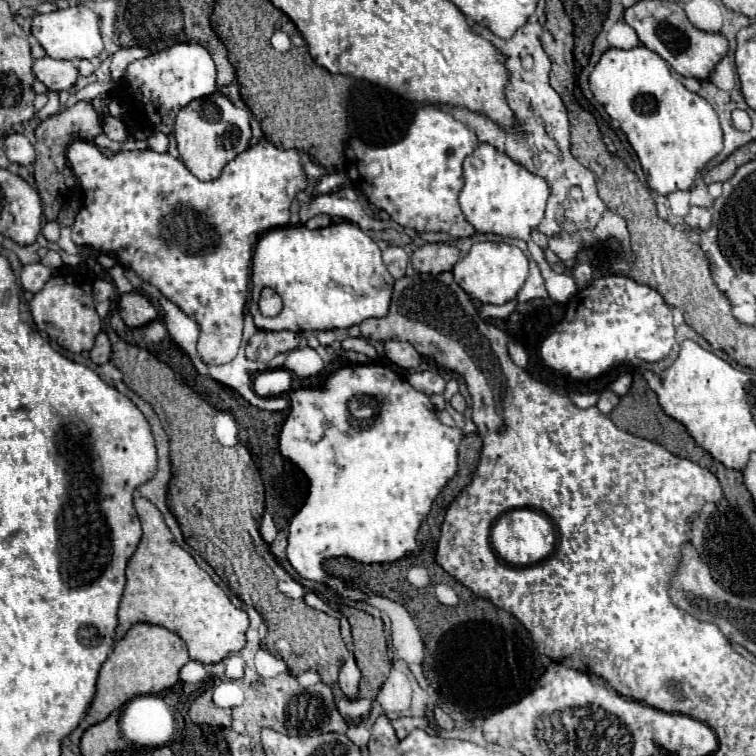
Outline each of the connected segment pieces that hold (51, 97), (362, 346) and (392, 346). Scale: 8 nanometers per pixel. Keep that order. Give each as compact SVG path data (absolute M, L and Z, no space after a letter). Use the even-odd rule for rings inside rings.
M48 91L48 103L38 111L38 117L40 119L48 119L54 113L58 113L58 109L60 109L60 97L58 97L58 93L56 91Z
M346 337L342 341L342 349L344 351L358 351L358 353L364 353L368 355L372 361L376 361L380 355L376 351L376 347L372 343L368 343L364 337Z
M386 341L384 343L386 349L386 357L402 367L402 369L416 369L422 361L422 355L416 353L416 349L410 343L402 343L402 341ZM416 355L418 355L418 363L416 363Z

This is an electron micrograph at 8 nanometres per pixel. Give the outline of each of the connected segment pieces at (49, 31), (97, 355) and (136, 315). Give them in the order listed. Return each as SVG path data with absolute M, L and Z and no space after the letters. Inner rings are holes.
M86 5L34 15L32 35L38 39L38 43L52 59L92 59L100 55L104 49L100 29L98 29L98 15Z
M104 331L98 333L96 343L94 343L92 351L90 351L90 357L92 357L92 361L98 363L98 365L110 361L110 341L108 341L108 335L106 335Z
M140 293L122 295L118 309L120 309L120 315L128 327L142 327L158 317L158 311Z

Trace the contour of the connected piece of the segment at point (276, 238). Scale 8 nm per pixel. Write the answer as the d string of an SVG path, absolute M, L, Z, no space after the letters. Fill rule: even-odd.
M340 221L314 231L304 225L280 227L264 233L256 245L250 313L258 331L348 329L364 319L384 317L392 285L380 247L356 223ZM264 287L274 287L282 297L284 307L276 317L262 317L258 311L258 295Z

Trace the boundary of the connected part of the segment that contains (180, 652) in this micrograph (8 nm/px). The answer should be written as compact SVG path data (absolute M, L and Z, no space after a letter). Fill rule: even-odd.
M148 623L132 625L128 629L128 633L120 641L116 641L108 659L100 667L92 705L88 707L80 725L70 733L70 739L80 741L82 733L88 727L104 721L114 709L122 707L132 697L146 695L146 693L160 693L160 691L172 687L178 681L178 673L180 673L182 665L186 665L186 661L190 661L186 643L176 633L168 631L166 627L148 625Z

